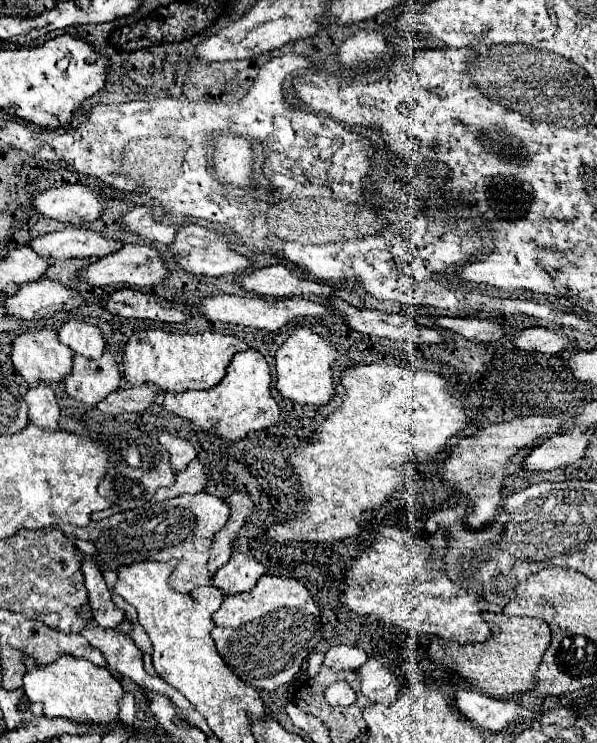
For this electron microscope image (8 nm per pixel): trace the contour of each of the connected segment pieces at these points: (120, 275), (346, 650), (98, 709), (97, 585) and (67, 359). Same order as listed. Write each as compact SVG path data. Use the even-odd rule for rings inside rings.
M123 244L119 252L99 258L97 262L83 268L77 276L93 288L103 288L103 286L117 286L117 284L119 286L153 286L163 282L167 274L169 270L165 260L153 248L145 244Z
M333 646L325 654L325 666L331 670L353 670L357 672L367 662L367 652L359 646Z
M61 656L57 662L39 668L27 658L27 676L23 680L23 690L29 702L41 702L45 718L67 718L83 726L99 726L119 722L119 702L123 698L121 684L111 676L107 668L95 666L85 658Z
M83 556L83 574L85 574L85 586L89 590L89 604L95 622L101 628L117 628L121 622L127 622L125 612L113 604L103 574L89 556Z
M33 330L15 338L11 360L29 384L61 382L71 374L73 352L57 340L57 332Z

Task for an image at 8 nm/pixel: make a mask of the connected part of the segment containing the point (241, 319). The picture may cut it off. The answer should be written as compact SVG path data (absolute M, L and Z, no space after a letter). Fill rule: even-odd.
M209 296L199 302L199 312L211 320L211 322L223 322L223 324L255 324L251 328L257 330L269 330L275 332L287 322L299 316L325 316L329 310L317 302L305 300L305 298L261 298L261 296Z

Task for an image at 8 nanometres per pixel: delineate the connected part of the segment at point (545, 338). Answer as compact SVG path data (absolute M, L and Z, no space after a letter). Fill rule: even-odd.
M525 328L513 334L513 346L523 352L549 352L557 354L571 346L571 340L559 336L555 330L547 328Z

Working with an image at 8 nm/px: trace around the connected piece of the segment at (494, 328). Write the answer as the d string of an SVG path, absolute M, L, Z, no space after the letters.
M439 316L435 318L435 326L451 330L459 336L463 336L469 342L495 342L499 340L505 330L503 326L499 326L493 320L481 320L481 318L447 318L447 316Z

